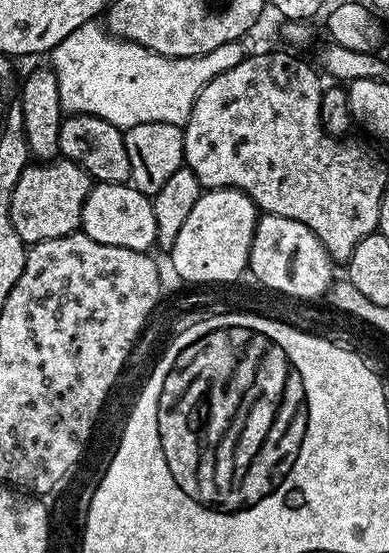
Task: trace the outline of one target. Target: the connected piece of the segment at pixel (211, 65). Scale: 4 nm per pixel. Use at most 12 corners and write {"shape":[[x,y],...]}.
{"shape":[[97,20],[52,50],[67,114],[182,127],[233,41],[165,57]]}

